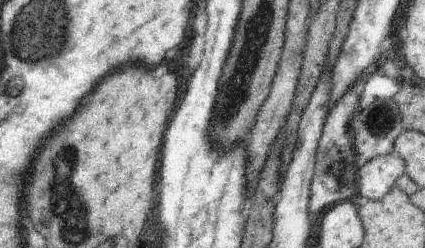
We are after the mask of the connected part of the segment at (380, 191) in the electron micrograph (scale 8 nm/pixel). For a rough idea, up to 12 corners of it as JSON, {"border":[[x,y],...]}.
{"border":[[393,153],[358,169],[357,194],[380,200],[405,172]]}

